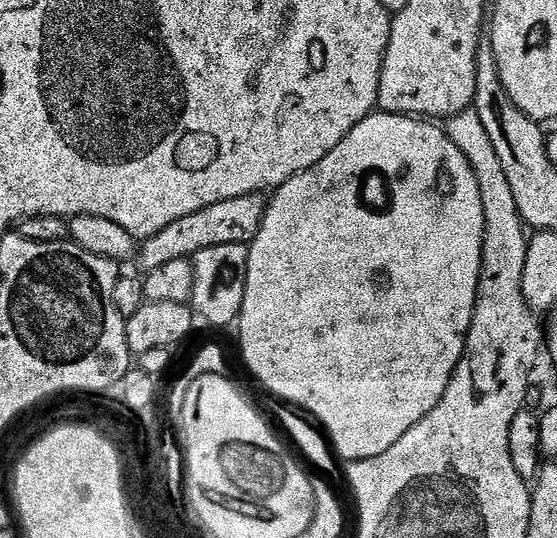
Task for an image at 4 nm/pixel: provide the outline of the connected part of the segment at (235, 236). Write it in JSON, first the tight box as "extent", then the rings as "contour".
{"extent":[139,193,266,273],"contour":[[[252,193],[239,199],[223,199],[223,203],[211,203],[211,207],[203,207],[203,211],[195,211],[195,215],[187,215],[187,219],[175,219],[175,223],[163,227],[159,235],[146,237],[139,245],[139,262],[145,273],[155,271],[155,267],[164,267],[174,259],[184,261],[192,259],[206,247],[220,247],[226,243],[249,245],[259,235],[261,220],[265,214],[266,198],[259,193]]]}

